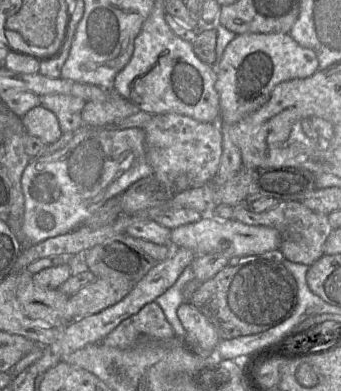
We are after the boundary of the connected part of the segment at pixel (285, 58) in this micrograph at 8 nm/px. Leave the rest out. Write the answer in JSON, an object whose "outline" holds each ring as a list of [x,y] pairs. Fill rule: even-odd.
{"outline":[[[244,33],[226,46],[219,67],[215,88],[220,99],[220,128],[223,152],[218,172],[212,183],[222,185],[242,168],[238,146],[229,135],[229,128],[260,109],[270,99],[274,88],[293,79],[308,78],[318,71],[317,54],[299,45],[290,33]]]}

